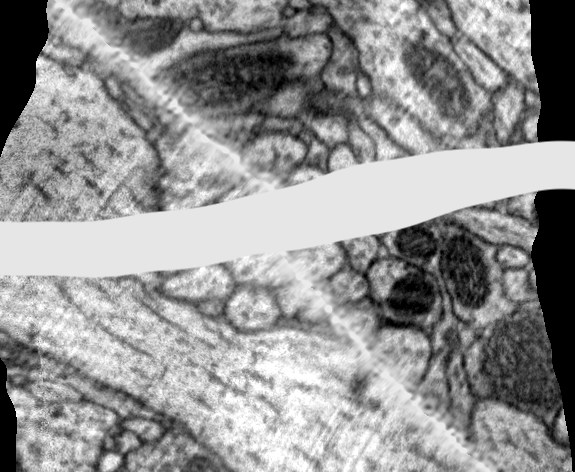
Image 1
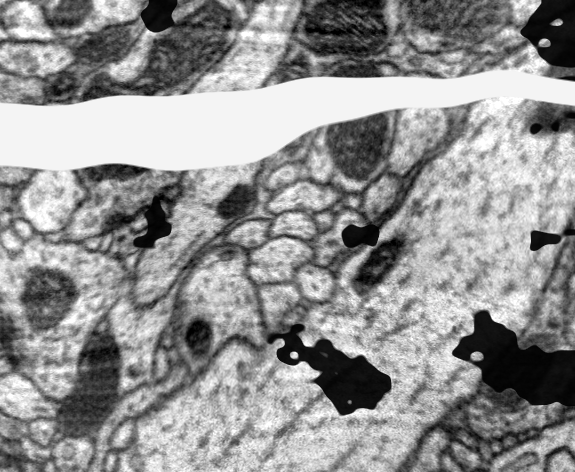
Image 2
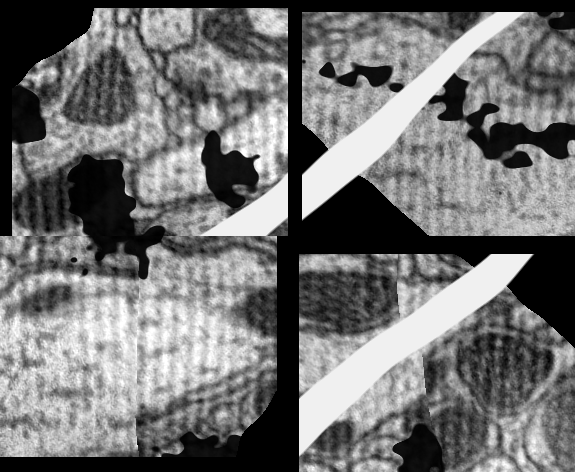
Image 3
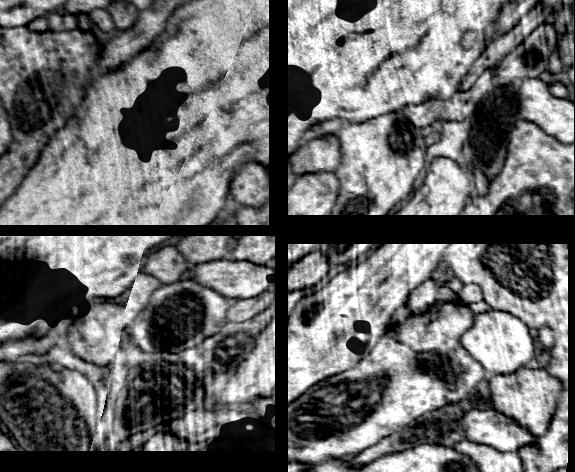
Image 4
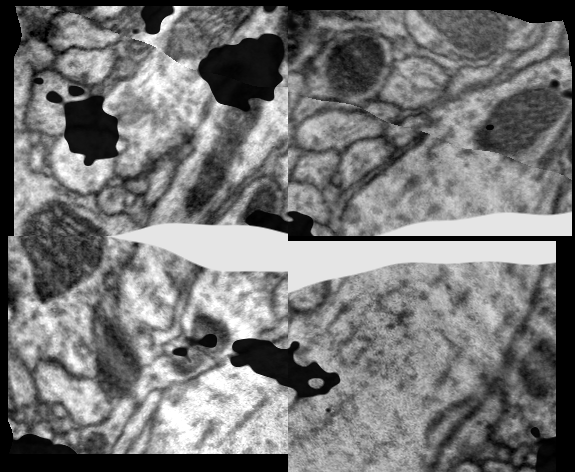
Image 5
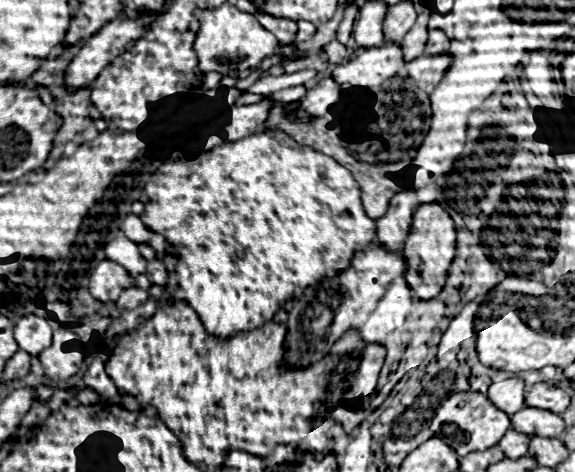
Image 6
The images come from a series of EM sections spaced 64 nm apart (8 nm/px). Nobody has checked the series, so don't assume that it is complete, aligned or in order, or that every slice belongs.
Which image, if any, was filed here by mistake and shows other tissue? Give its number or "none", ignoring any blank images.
6

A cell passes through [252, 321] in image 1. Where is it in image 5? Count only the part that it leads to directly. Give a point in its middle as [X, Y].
[307, 293]

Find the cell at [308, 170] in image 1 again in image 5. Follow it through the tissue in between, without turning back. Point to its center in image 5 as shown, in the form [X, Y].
[319, 168]

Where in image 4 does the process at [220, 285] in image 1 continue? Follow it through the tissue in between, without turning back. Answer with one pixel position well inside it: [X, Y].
[319, 154]

